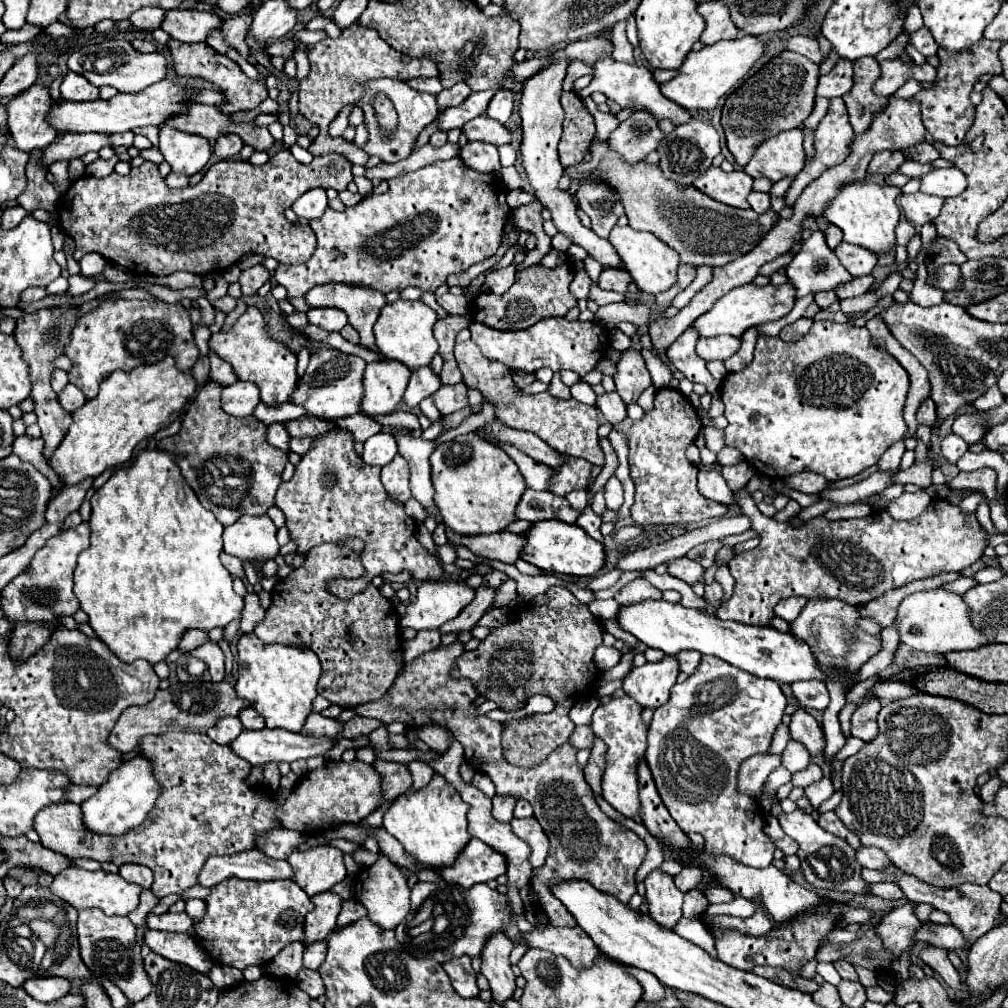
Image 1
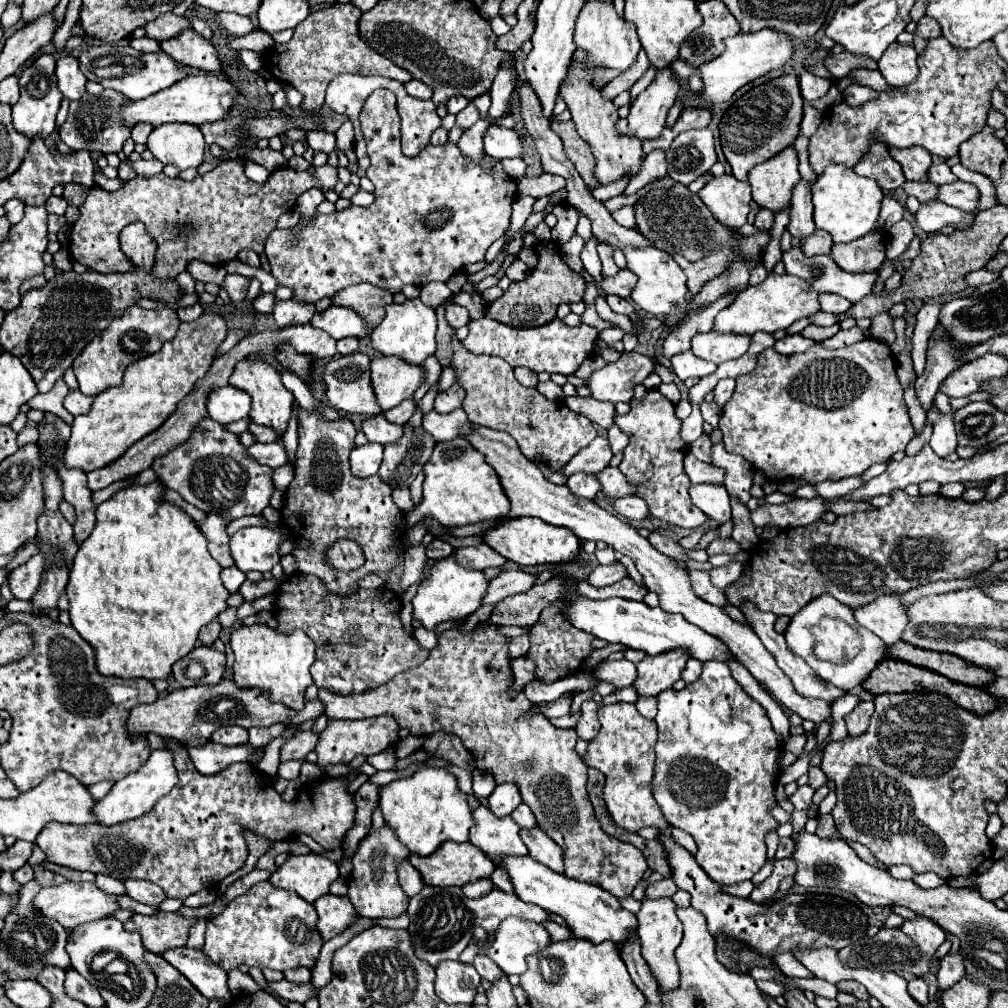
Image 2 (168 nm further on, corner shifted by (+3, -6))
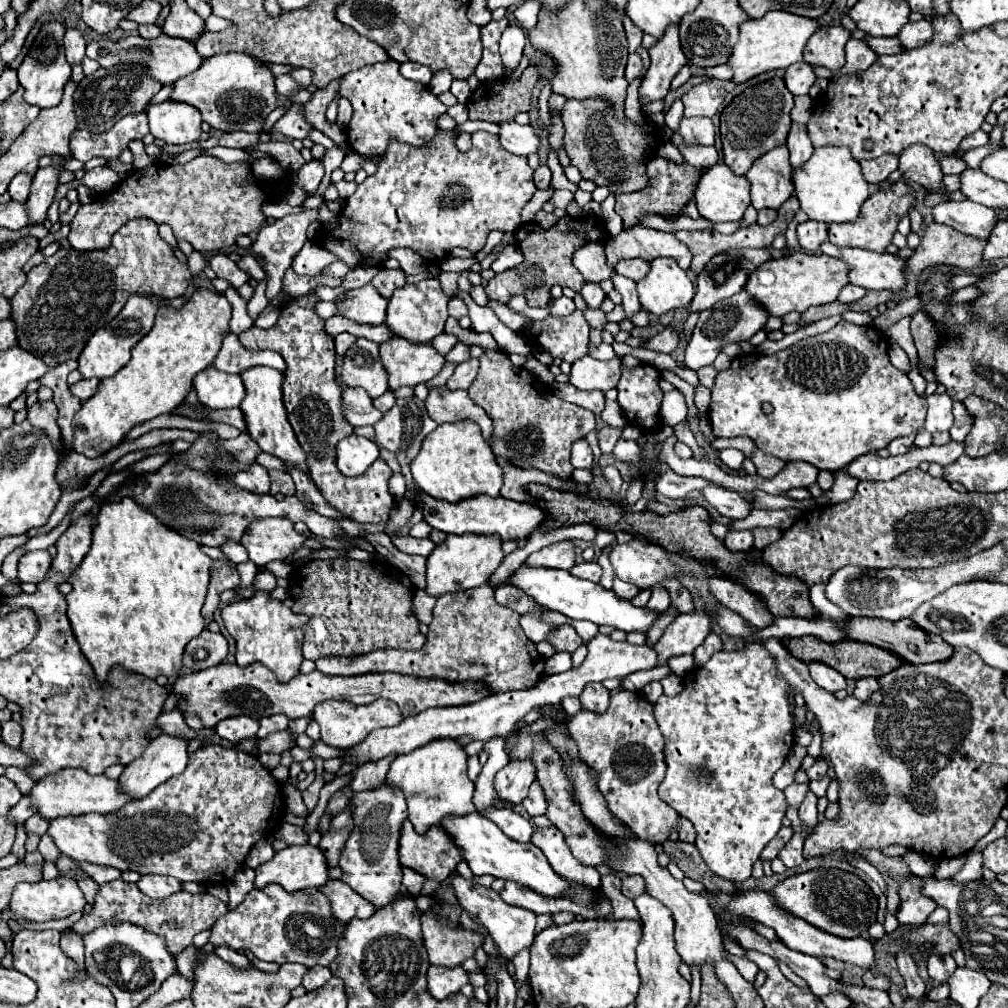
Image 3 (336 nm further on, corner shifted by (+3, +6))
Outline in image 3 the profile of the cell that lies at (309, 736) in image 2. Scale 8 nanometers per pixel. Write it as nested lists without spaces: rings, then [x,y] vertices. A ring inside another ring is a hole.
[[[289,730],[273,732],[271,736],[257,740],[257,744],[259,744],[259,754],[261,754],[261,752],[283,754],[285,750],[289,750],[289,748],[293,748],[293,746],[295,746],[295,740],[297,740],[297,738],[295,738]]]

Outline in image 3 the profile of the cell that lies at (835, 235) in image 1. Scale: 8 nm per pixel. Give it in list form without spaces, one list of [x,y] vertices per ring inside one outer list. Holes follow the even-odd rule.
[[[817,220],[801,222],[797,226],[797,238],[799,238],[799,246],[805,252],[815,252],[827,240],[827,224]]]

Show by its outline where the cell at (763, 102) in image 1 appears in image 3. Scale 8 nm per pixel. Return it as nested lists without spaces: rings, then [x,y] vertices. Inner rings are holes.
[[[771,78],[745,88],[721,112],[721,142],[725,154],[723,162],[735,174],[743,176],[761,154],[769,152],[775,146],[785,144],[787,132],[791,130],[791,118],[789,118],[791,108],[793,108],[793,94],[783,84],[783,78]]]

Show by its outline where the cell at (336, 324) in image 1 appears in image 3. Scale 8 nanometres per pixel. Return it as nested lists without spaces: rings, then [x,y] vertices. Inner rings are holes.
[[[371,284],[345,292],[335,300],[335,304],[339,304],[339,312],[337,312],[339,316],[351,318],[353,322],[359,324],[377,326],[383,324],[385,320],[387,300],[379,296],[379,292]]]

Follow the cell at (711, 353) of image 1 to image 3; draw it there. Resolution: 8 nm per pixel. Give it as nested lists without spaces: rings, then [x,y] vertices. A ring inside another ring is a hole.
[[[739,292],[727,300],[717,302],[715,308],[709,308],[699,314],[695,332],[693,332],[691,342],[687,344],[687,350],[685,350],[685,366],[691,370],[699,370],[703,366],[709,366],[727,344],[749,340],[757,330],[761,330],[765,326],[767,318],[769,318],[767,312],[755,300],[751,300],[745,292]]]

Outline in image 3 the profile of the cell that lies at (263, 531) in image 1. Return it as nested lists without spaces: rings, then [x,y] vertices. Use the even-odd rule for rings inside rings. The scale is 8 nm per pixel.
[[[283,516],[253,520],[241,536],[249,560],[257,566],[265,566],[271,560],[285,560],[293,550],[301,548],[305,540],[305,536],[295,532],[293,522],[283,520]]]

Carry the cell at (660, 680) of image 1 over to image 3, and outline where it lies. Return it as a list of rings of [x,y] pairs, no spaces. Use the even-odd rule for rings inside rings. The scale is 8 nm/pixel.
[[[697,608],[695,614],[679,614],[673,620],[663,636],[653,644],[657,654],[657,666],[667,666],[671,658],[693,654],[693,650],[707,638],[711,630],[711,616]]]

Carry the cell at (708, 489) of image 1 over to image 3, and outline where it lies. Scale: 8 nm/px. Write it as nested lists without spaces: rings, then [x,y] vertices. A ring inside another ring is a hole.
[[[709,482],[709,486],[703,490],[703,496],[721,516],[727,516],[731,520],[741,520],[751,510],[751,504],[747,500],[743,500],[737,492],[727,490],[713,482]]]

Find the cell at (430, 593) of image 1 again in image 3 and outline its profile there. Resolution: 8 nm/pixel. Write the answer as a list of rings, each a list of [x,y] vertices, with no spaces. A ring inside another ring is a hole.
[[[475,534],[447,536],[445,542],[437,544],[435,550],[427,556],[425,592],[437,598],[443,594],[477,588],[479,584],[485,584],[489,580],[489,576],[495,572],[495,568],[501,564],[503,558],[505,554],[501,550],[499,536],[475,536]]]

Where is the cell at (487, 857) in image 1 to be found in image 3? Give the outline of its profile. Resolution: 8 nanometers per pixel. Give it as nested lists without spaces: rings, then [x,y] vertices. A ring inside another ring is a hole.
[[[405,820],[399,840],[399,860],[403,866],[417,870],[425,878],[443,882],[463,860],[463,850],[441,826],[419,836],[411,828],[411,822]]]

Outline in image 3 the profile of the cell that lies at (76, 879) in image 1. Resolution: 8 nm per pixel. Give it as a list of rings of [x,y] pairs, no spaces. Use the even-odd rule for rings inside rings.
[[[59,876],[55,880],[41,880],[39,884],[17,884],[9,908],[15,912],[15,920],[33,920],[33,922],[47,922],[47,920],[61,920],[75,912],[81,912],[87,904],[81,888],[77,886],[75,878]]]

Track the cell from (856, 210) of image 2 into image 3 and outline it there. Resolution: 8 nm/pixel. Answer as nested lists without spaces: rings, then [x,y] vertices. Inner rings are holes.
[[[843,146],[815,148],[811,160],[807,160],[801,170],[793,172],[793,184],[801,202],[801,210],[811,220],[821,220],[825,224],[853,222],[869,198],[869,182],[863,178],[861,166],[849,154],[849,148]]]

